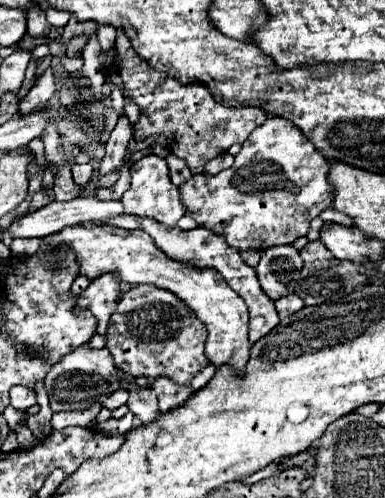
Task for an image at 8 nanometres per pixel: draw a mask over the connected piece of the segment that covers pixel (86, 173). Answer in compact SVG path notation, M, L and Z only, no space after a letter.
M91 162L87 164L73 164L71 166L71 172L73 172L73 180L79 184L79 186L85 186L91 182L91 178L95 176L95 168Z

